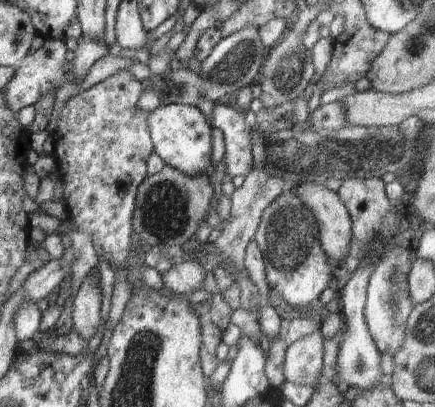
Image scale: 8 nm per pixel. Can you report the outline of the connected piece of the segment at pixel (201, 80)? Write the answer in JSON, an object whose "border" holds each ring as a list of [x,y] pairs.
{"border":[[[246,26],[244,30],[220,40],[206,60],[201,62],[200,74],[183,67],[177,70],[172,69],[171,72],[162,74],[162,76],[150,75],[142,84],[145,88],[150,86],[154,92],[158,92],[162,102],[166,105],[196,106],[200,102],[200,98],[206,98],[214,103],[216,100],[220,100],[224,94],[232,94],[232,92],[240,90],[242,86],[248,86],[256,78],[258,70],[260,72],[270,50],[262,44],[258,30],[259,28],[254,28],[254,26]]]}

